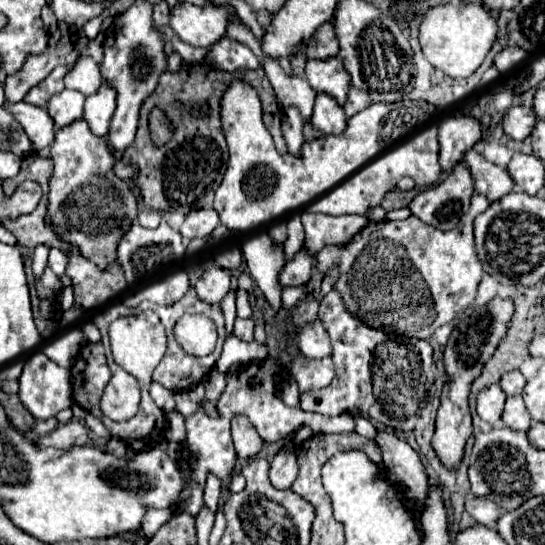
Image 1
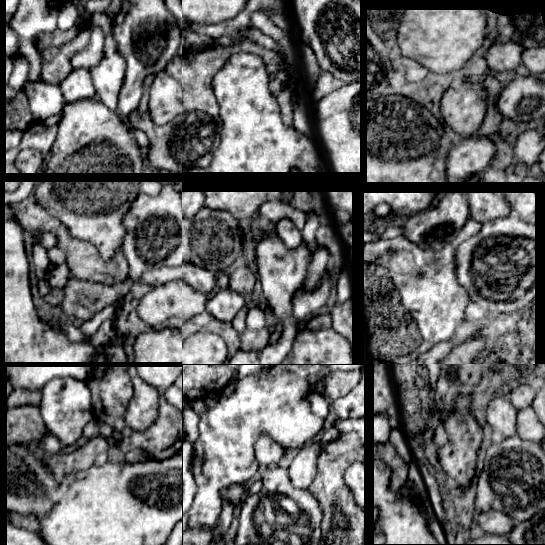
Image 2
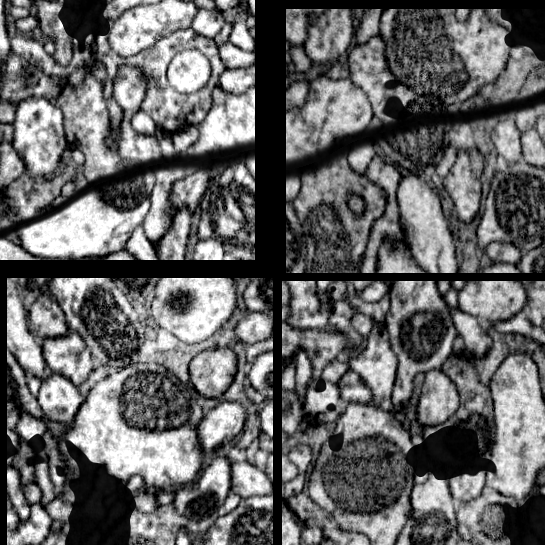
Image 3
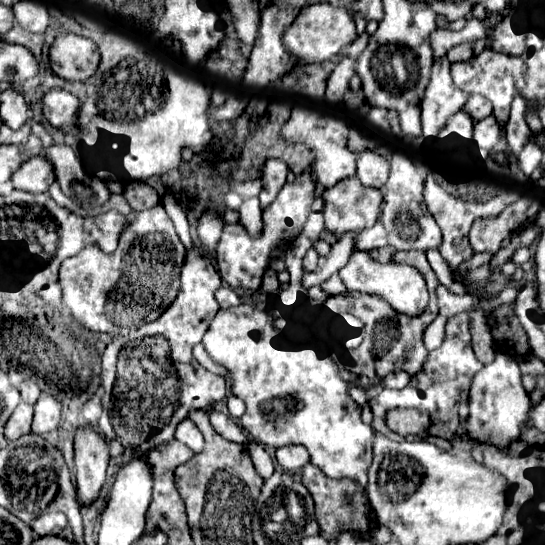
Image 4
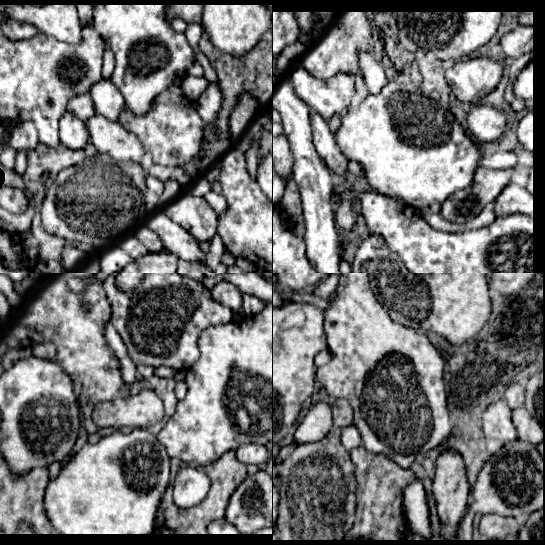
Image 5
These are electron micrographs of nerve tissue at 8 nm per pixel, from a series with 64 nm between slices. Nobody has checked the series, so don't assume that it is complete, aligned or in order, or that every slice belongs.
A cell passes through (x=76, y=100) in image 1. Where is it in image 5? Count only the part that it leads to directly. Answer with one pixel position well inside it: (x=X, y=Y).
(x=109, y=137)

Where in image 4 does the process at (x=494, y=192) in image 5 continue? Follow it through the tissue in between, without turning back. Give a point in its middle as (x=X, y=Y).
(x=68, y=173)

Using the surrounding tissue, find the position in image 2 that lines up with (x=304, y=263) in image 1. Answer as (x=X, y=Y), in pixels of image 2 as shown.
(x=317, y=281)

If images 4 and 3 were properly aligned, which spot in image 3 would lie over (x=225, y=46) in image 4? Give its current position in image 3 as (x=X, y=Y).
(x=44, y=303)

